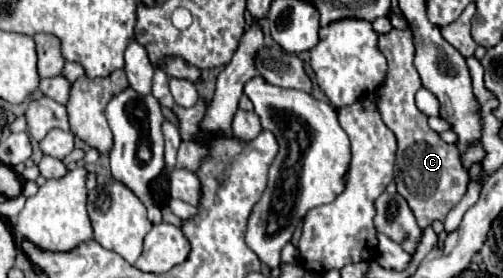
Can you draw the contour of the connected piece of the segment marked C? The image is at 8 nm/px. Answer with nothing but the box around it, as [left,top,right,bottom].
[369,30,469,230]

